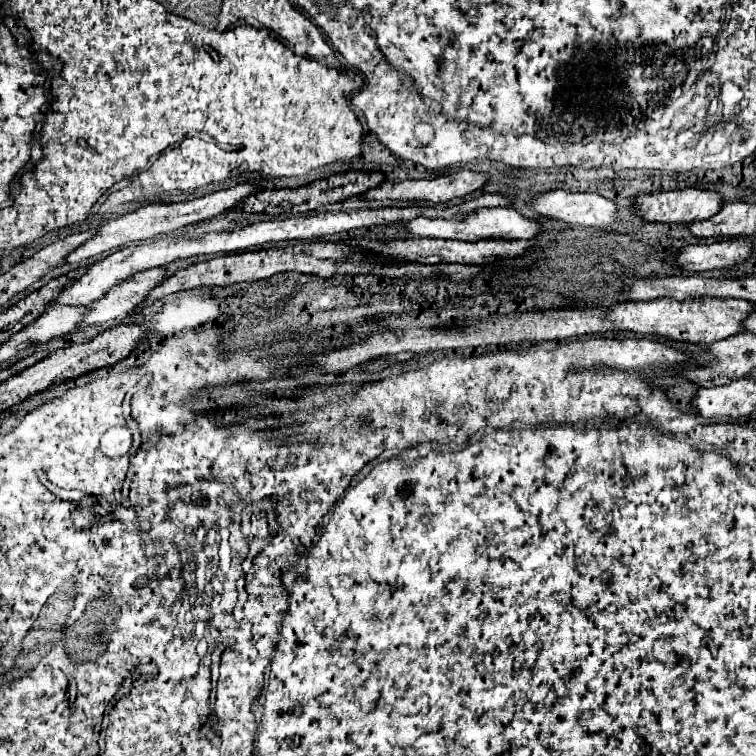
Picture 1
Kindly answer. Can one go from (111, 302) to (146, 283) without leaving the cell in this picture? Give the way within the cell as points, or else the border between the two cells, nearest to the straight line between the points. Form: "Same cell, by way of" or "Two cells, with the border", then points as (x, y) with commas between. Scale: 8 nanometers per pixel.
Same cell, by way of (127, 289)

